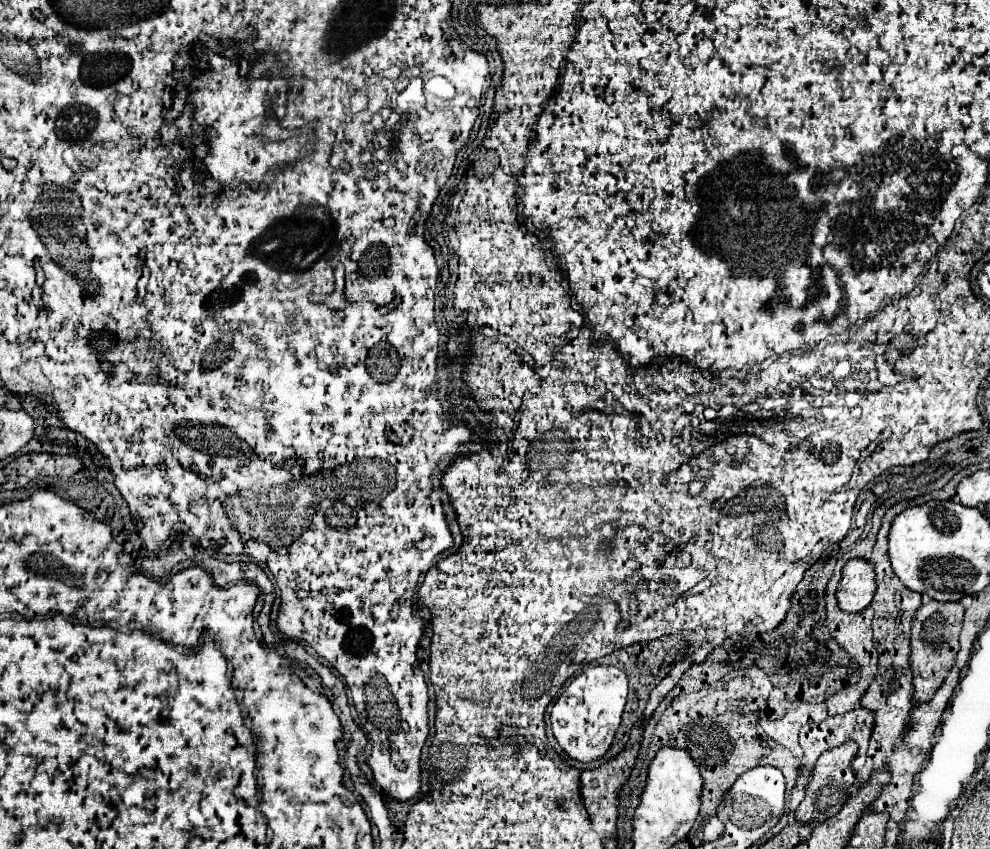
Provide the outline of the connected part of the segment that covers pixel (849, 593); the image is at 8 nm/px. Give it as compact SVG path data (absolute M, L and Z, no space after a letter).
M850 559L842 569L842 579L836 591L840 609L858 613L866 609L876 593L876 573L866 559Z

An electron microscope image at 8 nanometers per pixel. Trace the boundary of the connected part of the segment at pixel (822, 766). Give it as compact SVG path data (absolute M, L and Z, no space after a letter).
M846 741L844 745L826 751L818 759L814 775L812 775L812 781L808 785L808 791L806 791L806 797L800 803L800 807L796 809L796 817L798 819L802 819L806 823L826 821L828 817L832 817L832 815L836 815L840 811L840 807L844 805L844 801L848 801L850 795L852 795L852 791L854 791L856 775L854 775L854 769L852 769L852 761L854 761L856 753L858 753L856 741Z

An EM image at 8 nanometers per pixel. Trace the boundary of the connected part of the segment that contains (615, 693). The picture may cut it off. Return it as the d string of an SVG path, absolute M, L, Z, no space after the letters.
M588 667L584 673L572 679L572 683L554 701L550 723L558 745L564 753L580 763L592 763L606 755L610 749L616 729L622 721L624 705L628 695L628 679L616 667Z

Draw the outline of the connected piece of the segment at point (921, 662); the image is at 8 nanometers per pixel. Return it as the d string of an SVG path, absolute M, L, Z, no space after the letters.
M928 601L916 611L916 617L912 619L912 637L910 637L910 669L912 669L912 701L914 705L922 705L934 697L934 693L944 683L946 675L954 667L956 653L960 651L958 635L962 629L962 617L964 607L962 603L940 603L940 601Z

